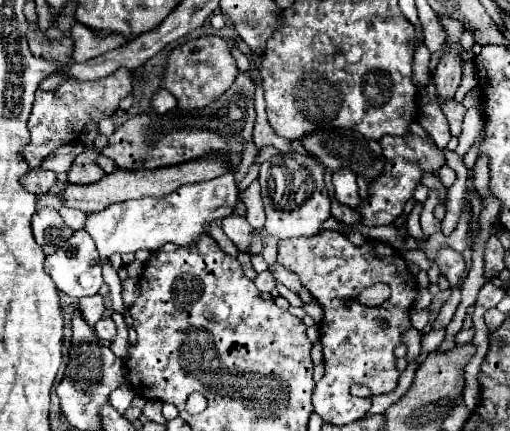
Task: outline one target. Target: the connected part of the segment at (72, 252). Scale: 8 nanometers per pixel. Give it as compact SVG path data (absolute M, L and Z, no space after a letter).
M78 230L72 234L72 238L68 238L66 246L58 248L54 254L46 256L46 272L52 276L56 288L64 294L68 294L70 298L78 300L82 296L92 296L100 290L100 286L104 284L102 280L102 268L98 262L98 252L94 246L94 240L84 232Z

